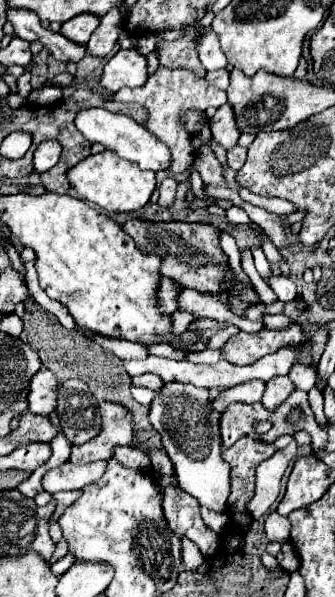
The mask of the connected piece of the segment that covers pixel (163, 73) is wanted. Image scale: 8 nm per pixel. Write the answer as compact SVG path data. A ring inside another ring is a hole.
M159 66L157 72L149 76L145 86L123 88L113 96L113 100L117 100L117 102L139 102L149 110L149 122L147 122L145 128L151 134L155 134L163 144L169 144L171 154L173 154L173 164L171 164L169 172L179 174L187 166L193 164L193 154L195 154L195 148L191 146L191 134L187 132L185 124L181 124L183 112L187 112L187 110L205 112L211 106L219 108L227 102L227 94L221 92L219 88L213 88L211 84L207 84L207 80L203 76L197 76L193 70Z

